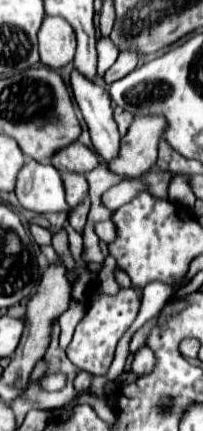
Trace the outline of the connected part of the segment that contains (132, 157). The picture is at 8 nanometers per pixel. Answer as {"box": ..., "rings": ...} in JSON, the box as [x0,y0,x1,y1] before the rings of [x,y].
{"box":[110,115,166,177],"rings":[[[136,115],[126,137],[122,137],[122,147],[118,159],[110,163],[110,171],[138,177],[156,165],[158,143],[166,131],[164,115]]]}

